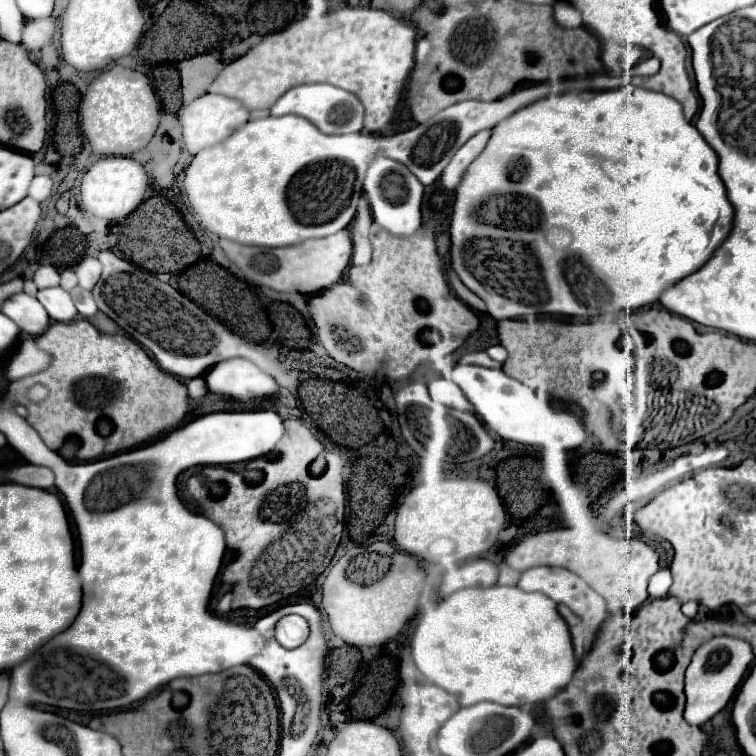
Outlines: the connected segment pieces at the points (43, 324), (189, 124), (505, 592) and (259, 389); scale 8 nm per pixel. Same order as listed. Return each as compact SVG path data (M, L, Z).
M27 293L9 297L1 305L1 311L19 325L23 335L37 337L49 327L49 315L45 313L45 309L41 309L41 303Z
M207 93L207 95L191 101L189 105L185 105L179 111L179 119L181 119L181 125L183 125L185 149L191 155L195 155L209 145L221 143L225 137L229 137L229 133L233 133L233 129L239 129L241 125L245 125L245 121L249 121L249 111L239 101L233 101L225 95Z
M501 585L459 589L435 609L421 615L413 631L411 653L425 679L455 695L463 707L479 701L493 701L513 707L547 701L571 681L577 669L569 629L557 613L557 603L541 593L525 593L517 587Z
M225 359L219 361L207 375L207 387L211 393L221 397L233 397L237 401L263 399L279 391L277 381L261 371L247 359Z

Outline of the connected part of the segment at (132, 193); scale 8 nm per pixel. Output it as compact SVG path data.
M103 157L91 165L91 169L83 175L79 195L81 209L93 213L95 217L103 217L109 221L123 221L129 213L133 213L145 197L149 187L149 177L141 163L131 157Z

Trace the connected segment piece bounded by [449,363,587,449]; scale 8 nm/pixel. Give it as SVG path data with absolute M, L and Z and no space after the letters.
M453 365L449 379L457 383L483 425L497 433L503 441L515 441L531 447L547 449L575 449L587 439L587 431L579 417L569 411L555 411L541 401L529 387L507 377L503 371L493 371L477 365Z

